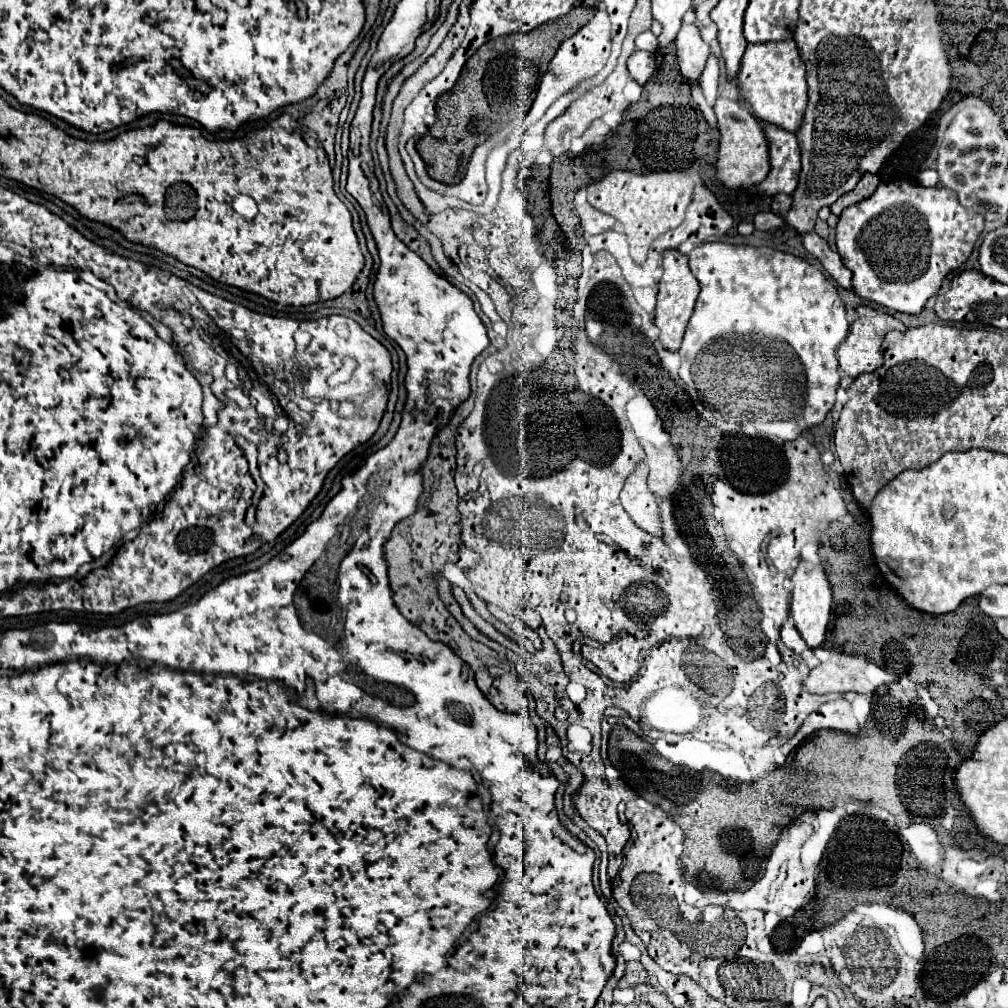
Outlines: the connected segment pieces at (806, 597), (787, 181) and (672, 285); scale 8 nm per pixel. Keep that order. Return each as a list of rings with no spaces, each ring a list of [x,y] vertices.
[[[801,562],[793,576],[793,592],[791,592],[791,618],[795,622],[795,628],[799,630],[801,638],[807,642],[809,648],[817,648],[823,644],[825,640],[825,632],[827,632],[827,624],[829,624],[829,614],[831,614],[831,586],[827,582],[825,572],[821,570],[821,566],[817,566],[815,570],[807,570],[805,564]]]
[[[763,122],[767,144],[769,144],[769,164],[771,170],[767,178],[757,186],[761,194],[775,196],[779,192],[791,194],[799,180],[801,168],[801,152],[793,132],[783,128],[775,128],[773,124]]]
[[[667,250],[663,254],[663,276],[659,282],[659,294],[657,294],[657,308],[655,308],[655,326],[659,328],[659,342],[665,350],[677,352],[683,340],[685,326],[693,314],[693,306],[699,294],[699,282],[691,274],[687,266],[687,256],[683,256],[679,250]]]

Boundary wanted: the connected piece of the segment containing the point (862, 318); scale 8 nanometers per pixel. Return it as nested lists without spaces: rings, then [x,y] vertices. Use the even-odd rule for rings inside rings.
[[[859,306],[857,308],[857,322],[851,326],[847,338],[837,348],[837,358],[839,358],[841,370],[851,378],[857,378],[859,374],[865,374],[865,372],[875,372],[883,364],[881,342],[883,342],[885,334],[891,332],[891,330],[903,332],[905,324],[901,320],[893,318],[887,312],[881,312],[881,310],[875,310],[875,308],[869,308],[869,306]]]

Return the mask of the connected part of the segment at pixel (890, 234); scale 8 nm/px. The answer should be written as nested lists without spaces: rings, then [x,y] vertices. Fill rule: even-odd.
[[[899,178],[893,182],[881,182],[869,198],[847,206],[841,212],[835,228],[835,244],[843,264],[853,272],[853,292],[857,296],[897,312],[919,314],[925,302],[941,290],[945,276],[967,262],[983,228],[985,220],[963,208],[955,192],[949,188],[925,188],[915,180]]]

